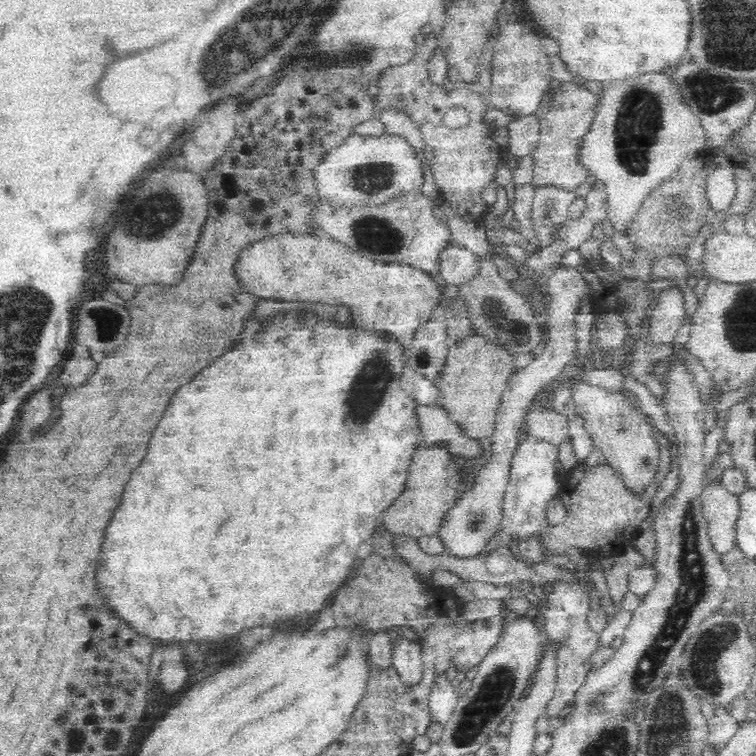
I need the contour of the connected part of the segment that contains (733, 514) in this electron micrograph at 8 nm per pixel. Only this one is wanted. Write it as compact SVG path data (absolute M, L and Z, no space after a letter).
M715 471L700 494L700 502L712 544L720 555L726 554L736 544L735 528L741 509L739 495L728 492Z

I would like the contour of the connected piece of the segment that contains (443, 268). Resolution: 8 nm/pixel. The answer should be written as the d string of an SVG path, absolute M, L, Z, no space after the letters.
M453 239L438 254L439 275L448 285L460 287L472 281L479 270L478 255L458 245Z

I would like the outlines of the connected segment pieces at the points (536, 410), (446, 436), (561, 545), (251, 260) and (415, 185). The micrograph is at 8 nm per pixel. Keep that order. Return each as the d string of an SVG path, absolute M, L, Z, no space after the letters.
M542 396L535 398L531 403L524 425L523 432L533 434L556 446L569 440L567 417L549 410L542 403Z
M418 405L420 440L426 444L445 442L447 449L460 459L480 458L478 440L467 437L463 430L447 416L441 405Z
M660 431L655 437L661 450L659 473L641 497L636 497L630 489L626 489L622 477L613 471L608 463L593 467L586 464L574 466L561 478L558 497L566 506L567 515L563 522L555 526L550 525L541 535L544 538L543 544L546 544L548 550L562 556L570 548L579 548L588 560L598 561L599 558L606 556L617 557L625 546L633 542L637 528L651 512L651 499L670 470L670 462L672 462L670 441Z
M323 231L274 234L248 244L236 262L235 276L242 288L258 299L318 302L348 307L356 327L390 332L409 350L416 330L431 320L442 288L429 273L398 262L382 262L358 254Z
M384 133L380 136L350 134L340 146L322 154L312 170L316 194L334 207L382 204L408 190L428 190L426 163L416 156L406 139Z

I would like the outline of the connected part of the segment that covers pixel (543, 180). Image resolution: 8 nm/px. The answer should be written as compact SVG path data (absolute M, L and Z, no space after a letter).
M575 81L562 83L553 96L548 112L541 118L539 138L536 142L534 170L531 182L534 186L554 185L564 190L575 190L582 183L591 180L589 172L581 163L578 151L579 143L588 134L596 116L596 107L600 94L593 94L582 83Z

